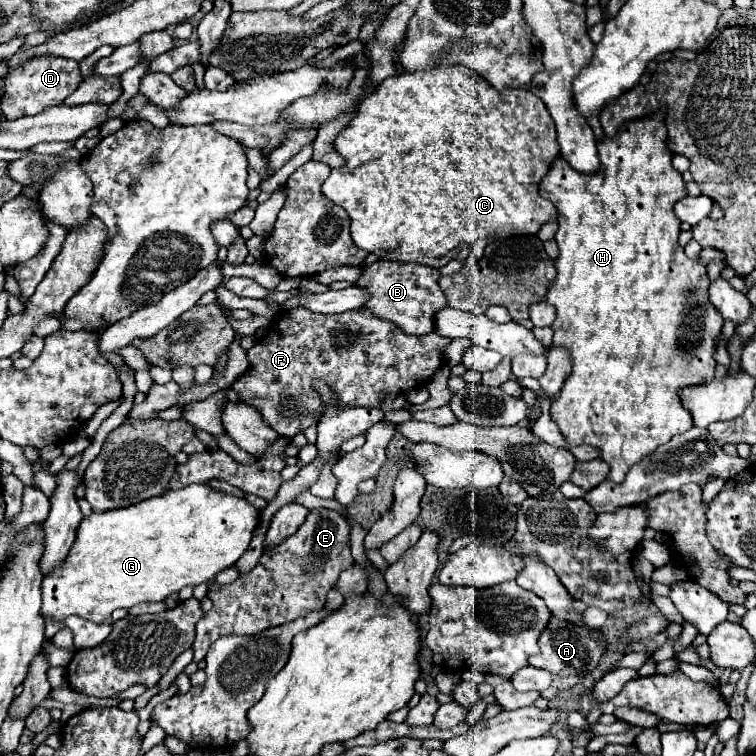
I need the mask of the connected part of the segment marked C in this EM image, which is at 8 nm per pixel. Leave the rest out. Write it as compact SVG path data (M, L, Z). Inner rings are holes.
M434 66L430 70L402 72L402 74L394 74L394 76L386 78L380 86L376 86L376 90L372 90L372 94L368 94L360 102L356 116L336 136L334 148L346 160L346 164L340 168L334 168L330 172L330 176L322 184L322 194L330 202L342 206L348 212L348 216L352 220L350 232L352 232L354 244L366 252L376 254L380 260L414 262L414 264L440 268L446 262L450 262L452 258L462 258L462 260L468 258L478 242L488 244L496 238L508 238L508 236L516 236L516 234L536 234L544 222L548 222L550 218L556 216L554 204L550 200L544 200L542 196L538 196L540 180L546 176L554 158L560 154L554 122L552 122L552 116L548 114L544 102L540 98L536 98L530 90L522 90L522 88L496 90L488 80L480 78L466 66Z

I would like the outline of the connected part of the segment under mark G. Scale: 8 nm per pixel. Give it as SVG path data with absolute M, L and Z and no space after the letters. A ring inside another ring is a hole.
M192 484L180 490L168 490L162 496L148 498L128 508L92 512L78 530L76 540L66 560L42 580L42 610L44 620L62 622L76 614L96 624L108 622L116 608L132 608L140 602L162 602L168 594L184 586L196 586L214 580L218 572L232 566L248 548L258 522L258 510L244 498L220 494L206 484Z

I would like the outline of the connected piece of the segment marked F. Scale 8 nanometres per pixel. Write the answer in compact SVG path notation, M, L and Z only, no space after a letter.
M304 306L298 308L280 308L272 318L264 338L260 338L252 350L246 352L250 368L244 372L244 378L238 378L232 388L238 392L240 400L252 408L256 408L264 422L274 428L280 436L294 438L298 432L304 432L308 426L318 426L324 416L324 400L318 390L312 386L314 380L324 380L332 392L338 406L352 408L380 408L388 394L404 394L410 388L426 384L434 372L444 364L444 350L450 344L448 338L438 334L412 336L402 332L394 322L382 320L374 316L368 308L348 310L342 314L316 314Z

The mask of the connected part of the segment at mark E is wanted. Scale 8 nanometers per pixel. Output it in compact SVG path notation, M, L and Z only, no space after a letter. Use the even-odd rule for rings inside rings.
M310 510L306 522L290 538L282 540L278 546L260 556L256 568L240 574L232 584L208 584L208 598L214 602L214 606L196 624L194 662L200 662L210 644L220 636L256 634L264 628L280 626L302 618L312 610L320 610L326 602L332 582L336 582L338 574L352 564L354 560L350 556L348 520L336 510Z

